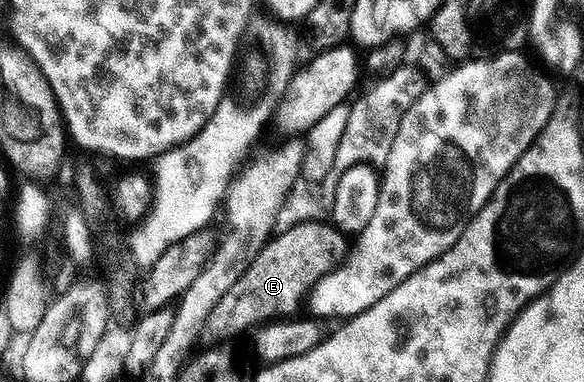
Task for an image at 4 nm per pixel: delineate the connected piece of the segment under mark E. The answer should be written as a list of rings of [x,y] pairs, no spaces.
[[[324,220],[300,222],[285,232],[274,234],[248,262],[237,281],[215,303],[203,325],[200,342],[212,345],[221,340],[233,341],[240,331],[255,323],[259,325],[274,317],[292,316],[314,284],[340,263],[348,251],[346,234]]]

